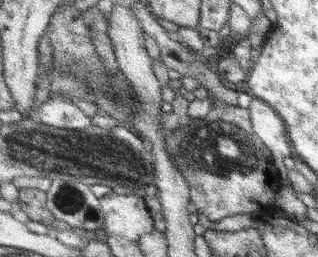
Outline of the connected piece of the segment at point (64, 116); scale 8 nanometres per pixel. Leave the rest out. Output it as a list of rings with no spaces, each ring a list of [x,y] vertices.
[[[66,97],[50,98],[41,104],[35,121],[60,129],[84,130],[93,126],[93,117]]]

